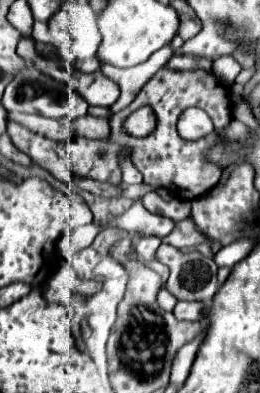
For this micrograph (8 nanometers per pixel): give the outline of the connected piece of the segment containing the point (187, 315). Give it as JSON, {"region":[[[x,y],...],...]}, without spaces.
{"region":[[[177,302],[173,314],[179,320],[201,320],[201,302]]]}

